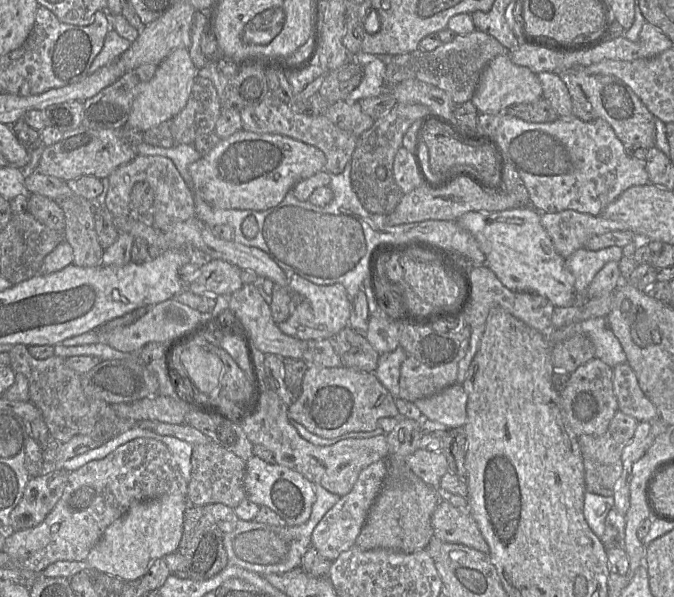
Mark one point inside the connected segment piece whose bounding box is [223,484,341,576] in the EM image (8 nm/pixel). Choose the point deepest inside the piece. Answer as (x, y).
(264, 549)

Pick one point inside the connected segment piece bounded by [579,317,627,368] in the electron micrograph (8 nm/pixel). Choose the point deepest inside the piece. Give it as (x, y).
(608, 348)

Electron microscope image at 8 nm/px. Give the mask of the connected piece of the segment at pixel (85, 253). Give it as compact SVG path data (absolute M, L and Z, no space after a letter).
M82 196L65 198L58 202L64 212L64 241L73 249L73 264L79 267L102 265L100 246L94 223L94 207Z

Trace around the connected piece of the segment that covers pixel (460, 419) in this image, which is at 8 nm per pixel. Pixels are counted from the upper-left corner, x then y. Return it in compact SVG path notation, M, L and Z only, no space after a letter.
M456 383L441 392L414 402L428 420L448 429L464 427L467 415L467 395L463 386Z

